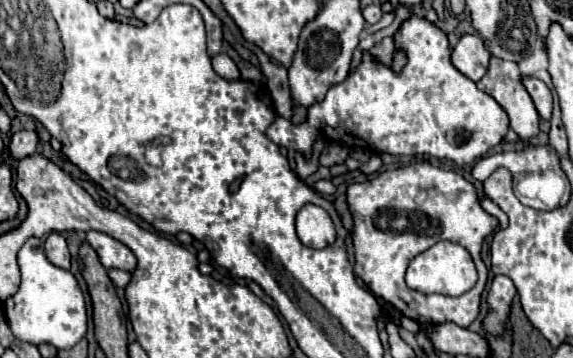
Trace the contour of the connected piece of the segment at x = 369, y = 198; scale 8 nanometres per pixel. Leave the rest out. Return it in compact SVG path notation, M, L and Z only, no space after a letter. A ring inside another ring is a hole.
M413 162L396 169L379 172L365 182L355 182L355 184L347 186L347 204L349 204L349 212L353 216L353 236L351 236L353 248L355 248L355 266L353 268L355 268L355 274L367 284L367 288L373 294L391 302L397 310L401 310L403 316L413 318L419 324L455 322L457 326L467 328L477 318L479 296L481 296L485 282L487 282L487 266L481 260L481 242L489 232L493 232L497 228L499 222L497 222L497 218L493 218L491 214L487 214L479 206L479 196L469 180L465 180L457 172L451 172L451 170L447 172L447 170L441 170L437 166L431 166L429 162ZM439 240L449 240L449 242L461 244L475 260L479 280L471 288L471 292L457 296L457 298L451 298L451 296L429 296L429 294L415 292L411 288L407 290L407 284L405 284L407 264L419 252L427 250L429 246L433 246Z

